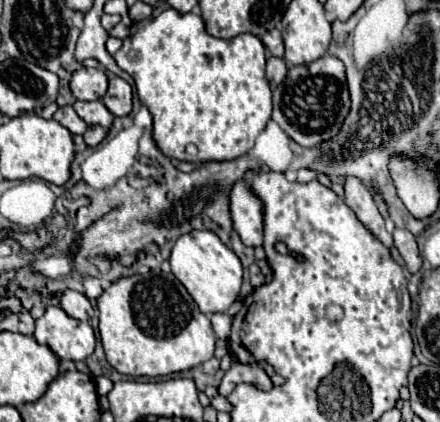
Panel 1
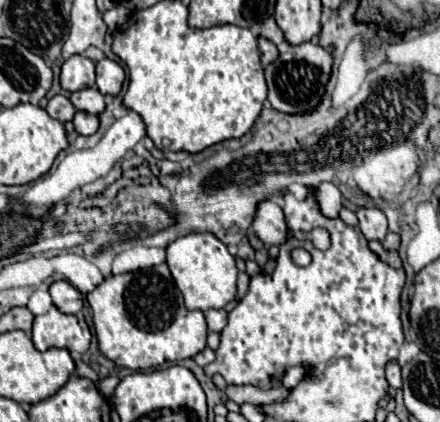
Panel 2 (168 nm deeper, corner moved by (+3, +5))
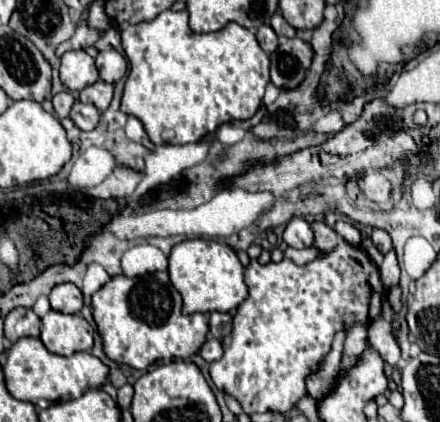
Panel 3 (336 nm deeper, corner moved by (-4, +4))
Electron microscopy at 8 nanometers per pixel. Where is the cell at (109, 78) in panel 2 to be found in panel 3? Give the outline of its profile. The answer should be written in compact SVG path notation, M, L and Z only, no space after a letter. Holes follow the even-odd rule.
M113 48L101 50L97 54L97 58L95 58L95 64L97 64L101 80L107 80L111 84L121 80L125 76L125 72L127 72L127 60Z

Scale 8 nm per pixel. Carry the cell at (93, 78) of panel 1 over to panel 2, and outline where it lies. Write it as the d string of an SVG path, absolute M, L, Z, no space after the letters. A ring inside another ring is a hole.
M72 55L62 65L60 85L66 91L82 91L82 89L94 87L96 85L94 79L96 79L94 63L84 55Z

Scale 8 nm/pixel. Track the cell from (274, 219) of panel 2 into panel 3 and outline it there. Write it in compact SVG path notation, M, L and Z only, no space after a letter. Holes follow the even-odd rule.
M291 218L283 232L283 240L293 248L311 248L313 238L313 230L303 218Z

